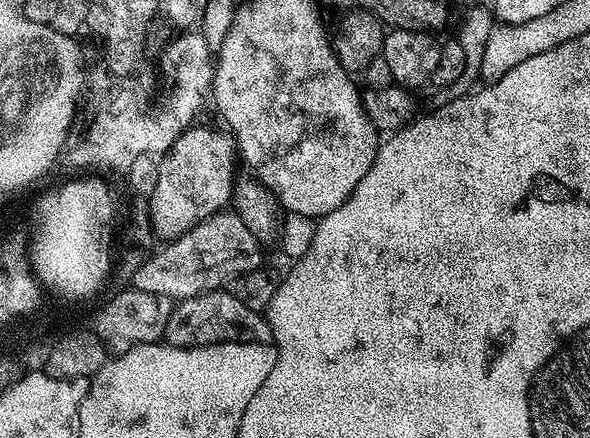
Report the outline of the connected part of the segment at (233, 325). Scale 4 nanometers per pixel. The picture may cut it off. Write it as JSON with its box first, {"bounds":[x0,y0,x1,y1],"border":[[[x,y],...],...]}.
{"bounds":[162,291,272,349],"border":[[[230,291],[198,294],[180,300],[165,323],[162,340],[173,347],[196,349],[215,344],[272,344],[271,325],[263,313],[245,307]]]}

